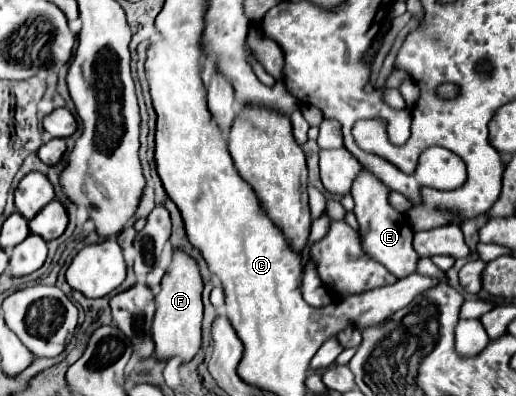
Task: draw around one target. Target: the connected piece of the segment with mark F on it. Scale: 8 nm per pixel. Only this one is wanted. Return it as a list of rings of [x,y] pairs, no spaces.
[[[175,251],[173,261],[161,281],[161,291],[155,297],[157,311],[153,317],[151,335],[155,343],[155,357],[159,361],[169,361],[173,357],[179,357],[181,363],[189,363],[201,349],[201,319],[203,319],[201,291],[203,291],[203,283],[197,263],[183,251]]]

